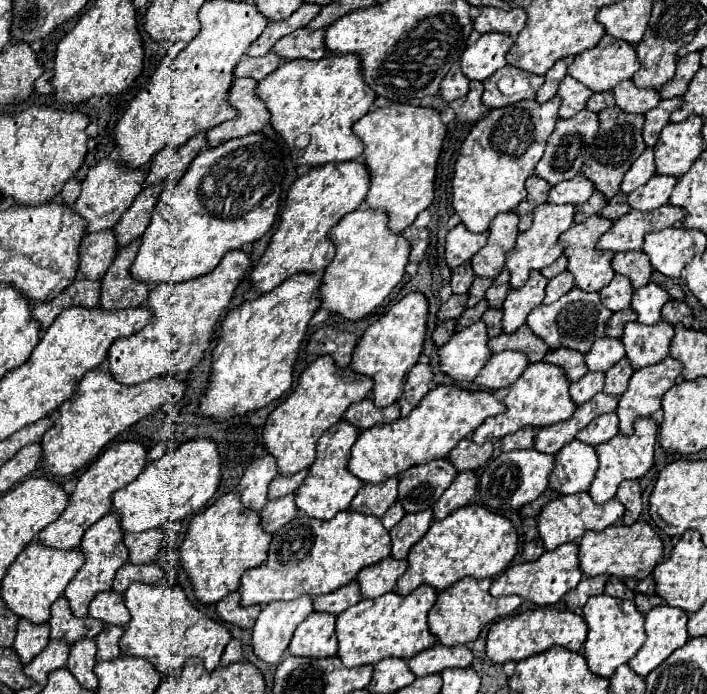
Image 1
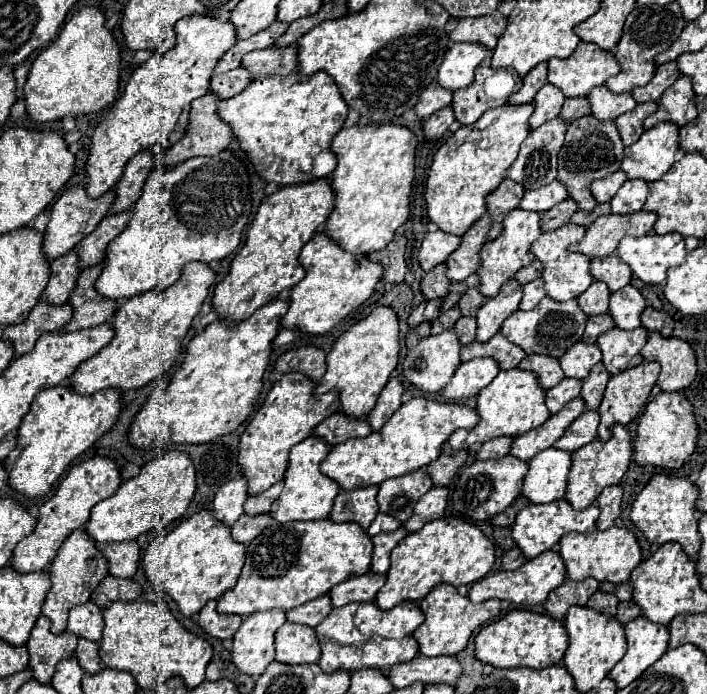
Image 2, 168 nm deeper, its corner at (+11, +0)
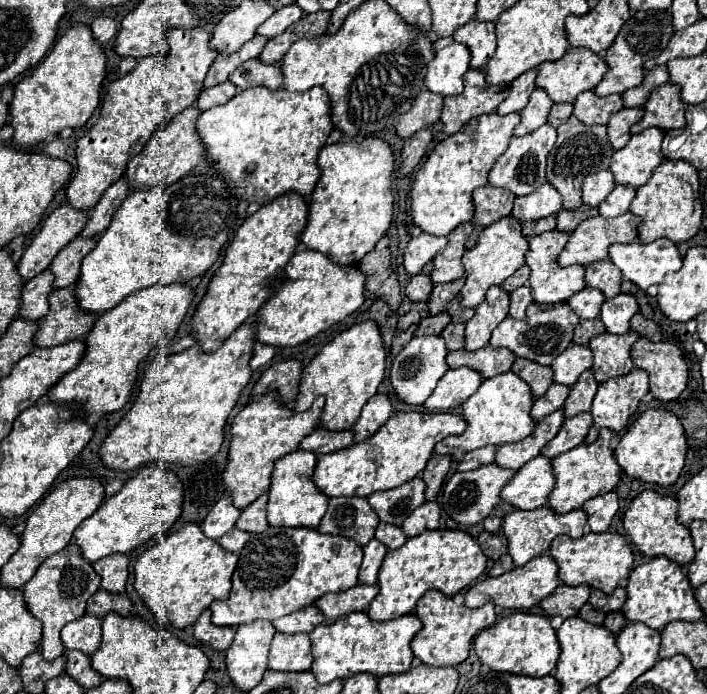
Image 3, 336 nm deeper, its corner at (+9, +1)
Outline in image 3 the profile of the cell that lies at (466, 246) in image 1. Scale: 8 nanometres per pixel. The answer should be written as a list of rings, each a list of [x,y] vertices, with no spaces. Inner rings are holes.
[[[419,234],[417,238],[411,238],[411,242],[405,248],[403,254],[403,266],[409,274],[419,274],[419,270],[435,258],[439,250],[447,244],[445,236],[431,236],[431,234]]]

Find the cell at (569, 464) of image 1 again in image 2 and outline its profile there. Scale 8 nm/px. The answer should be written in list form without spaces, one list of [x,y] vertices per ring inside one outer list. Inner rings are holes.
[[[549,447],[549,449],[537,453],[529,461],[529,473],[525,475],[521,493],[531,503],[549,503],[549,501],[563,499],[565,497],[565,491],[567,491],[567,477],[569,477],[569,467],[571,465],[573,465],[573,459],[571,459],[571,453],[569,451],[561,451],[561,449]]]

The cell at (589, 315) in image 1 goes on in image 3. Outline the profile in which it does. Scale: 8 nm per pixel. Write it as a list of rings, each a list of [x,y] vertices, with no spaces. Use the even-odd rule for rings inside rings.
[[[531,304],[527,306],[525,320],[505,318],[495,330],[489,340],[489,346],[493,348],[507,348],[519,358],[533,360],[537,364],[549,366],[569,344],[573,338],[573,330],[579,324],[579,318],[571,312],[571,308],[563,304]]]

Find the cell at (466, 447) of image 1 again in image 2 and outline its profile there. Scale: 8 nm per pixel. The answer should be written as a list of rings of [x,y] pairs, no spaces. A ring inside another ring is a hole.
[[[445,443],[439,459],[429,463],[427,471],[435,485],[449,485],[453,481],[453,477],[457,475],[457,471],[467,463],[467,459],[469,459],[467,449],[453,449]]]

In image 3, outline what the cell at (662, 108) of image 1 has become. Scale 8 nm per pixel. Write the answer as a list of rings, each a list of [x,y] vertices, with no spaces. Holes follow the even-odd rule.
[[[623,108],[617,114],[613,114],[607,122],[607,136],[615,150],[625,146],[631,138],[629,128],[643,116],[643,108]]]

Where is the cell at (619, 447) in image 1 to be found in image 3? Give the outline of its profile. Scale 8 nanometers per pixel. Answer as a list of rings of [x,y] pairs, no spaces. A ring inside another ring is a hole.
[[[603,428],[599,432],[599,440],[593,444],[579,444],[575,450],[569,450],[567,454],[557,456],[555,460],[551,460],[553,466],[553,474],[555,474],[555,488],[549,494],[549,508],[555,514],[563,514],[563,512],[571,512],[575,508],[581,508],[583,502],[587,502],[589,498],[595,498],[597,494],[605,494],[611,492],[621,476],[621,468],[615,462],[613,450],[611,450],[611,440],[613,440],[613,432]]]

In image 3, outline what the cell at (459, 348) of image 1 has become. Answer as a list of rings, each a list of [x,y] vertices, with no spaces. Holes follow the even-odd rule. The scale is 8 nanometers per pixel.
[[[417,336],[413,338],[395,358],[391,364],[391,374],[389,374],[389,382],[393,386],[395,396],[405,402],[405,404],[423,404],[427,400],[427,396],[435,390],[439,378],[449,370],[447,362],[447,348],[441,336]]]

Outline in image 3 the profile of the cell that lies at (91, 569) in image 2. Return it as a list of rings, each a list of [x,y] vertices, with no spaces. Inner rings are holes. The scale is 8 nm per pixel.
[[[71,542],[61,552],[49,556],[43,566],[35,572],[35,576],[23,586],[23,598],[27,610],[43,622],[43,638],[41,638],[41,656],[49,662],[59,658],[65,648],[59,638],[59,632],[71,620],[79,620],[85,614],[87,600],[99,590],[101,578],[95,574],[93,566],[85,562],[79,554],[79,548]]]

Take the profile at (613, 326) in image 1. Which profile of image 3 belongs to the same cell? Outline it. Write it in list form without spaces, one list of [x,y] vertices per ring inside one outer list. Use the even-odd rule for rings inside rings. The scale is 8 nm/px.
[[[599,318],[595,320],[581,320],[579,326],[575,328],[575,334],[573,334],[573,344],[587,344],[593,336],[597,334],[603,334],[605,332],[605,326]]]

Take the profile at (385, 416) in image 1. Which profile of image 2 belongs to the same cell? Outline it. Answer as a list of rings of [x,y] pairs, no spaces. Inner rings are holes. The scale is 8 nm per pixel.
[[[333,413],[325,421],[321,421],[313,435],[323,437],[329,445],[337,445],[351,437],[367,437],[371,433],[367,419],[349,419],[345,413]]]

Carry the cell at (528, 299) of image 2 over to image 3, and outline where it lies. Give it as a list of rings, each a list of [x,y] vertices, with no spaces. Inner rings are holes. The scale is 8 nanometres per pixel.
[[[523,286],[523,288],[517,288],[509,294],[509,316],[511,318],[525,318],[525,308],[533,302],[531,298],[531,290],[529,286]]]

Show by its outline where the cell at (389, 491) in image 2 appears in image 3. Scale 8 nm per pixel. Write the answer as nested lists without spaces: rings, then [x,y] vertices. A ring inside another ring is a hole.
[[[417,476],[393,490],[387,492],[375,492],[367,500],[371,508],[377,512],[381,522],[401,526],[403,520],[425,502],[425,482]]]

